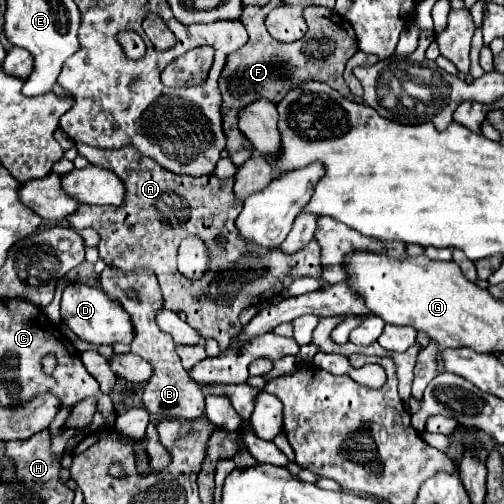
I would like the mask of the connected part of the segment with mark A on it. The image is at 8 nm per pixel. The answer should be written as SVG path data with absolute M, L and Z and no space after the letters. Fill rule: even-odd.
M78 144L76 148L78 148L78 154L84 156L90 164L108 168L116 176L122 178L122 182L126 186L126 200L124 200L124 206L120 206L120 208L84 204L84 206L80 206L80 210L76 214L72 214L68 218L70 226L74 230L94 228L100 234L98 250L100 250L100 258L108 266L120 268L120 270L132 270L138 266L152 268L154 274L158 276L158 282L160 282L160 288L164 294L164 306L172 312L186 314L188 324L192 328L196 328L204 338L216 340L222 352L230 348L230 344L236 340L236 336L242 330L242 324L238 320L238 314L242 310L278 296L298 276L320 276L320 246L316 244L316 240L312 240L306 248L302 248L294 256L284 254L280 248L268 250L268 248L260 248L258 244L248 244L246 240L240 240L240 234L236 232L234 222L236 222L236 216L240 214L242 200L236 200L236 196L232 192L234 178L216 178L212 174L198 176L198 178L178 176L178 174L172 174L172 172L160 168L160 164L156 164L156 160L148 160L146 156L140 156L140 152L136 152L132 146L124 146L118 150L100 150L100 148ZM190 234L200 236L206 242L208 252L210 252L210 264L212 264L210 272L206 272L204 278L200 278L200 280L188 280L176 270L178 246L180 246L182 238L186 238Z

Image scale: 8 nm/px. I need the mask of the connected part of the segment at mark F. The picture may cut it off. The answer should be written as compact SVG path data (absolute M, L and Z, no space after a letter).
M270 4L244 6L244 24L248 30L248 42L240 50L228 54L224 70L218 80L220 92L222 92L224 134L228 140L226 150L230 152L230 158L236 166L242 166L254 154L254 146L238 128L240 108L246 108L248 104L260 98L266 98L268 102L278 104L280 98L284 98L284 92L288 92L288 88L300 88L304 80L320 80L344 96L350 94L342 78L342 72L344 72L344 64L348 62L348 58L358 52L354 28L348 24L348 30L346 30L342 16L330 14L330 10L320 8L320 6L310 6L304 12L306 22L308 22L306 36L302 40L284 44L284 42L274 40L264 26L264 20L270 10L272 10Z

